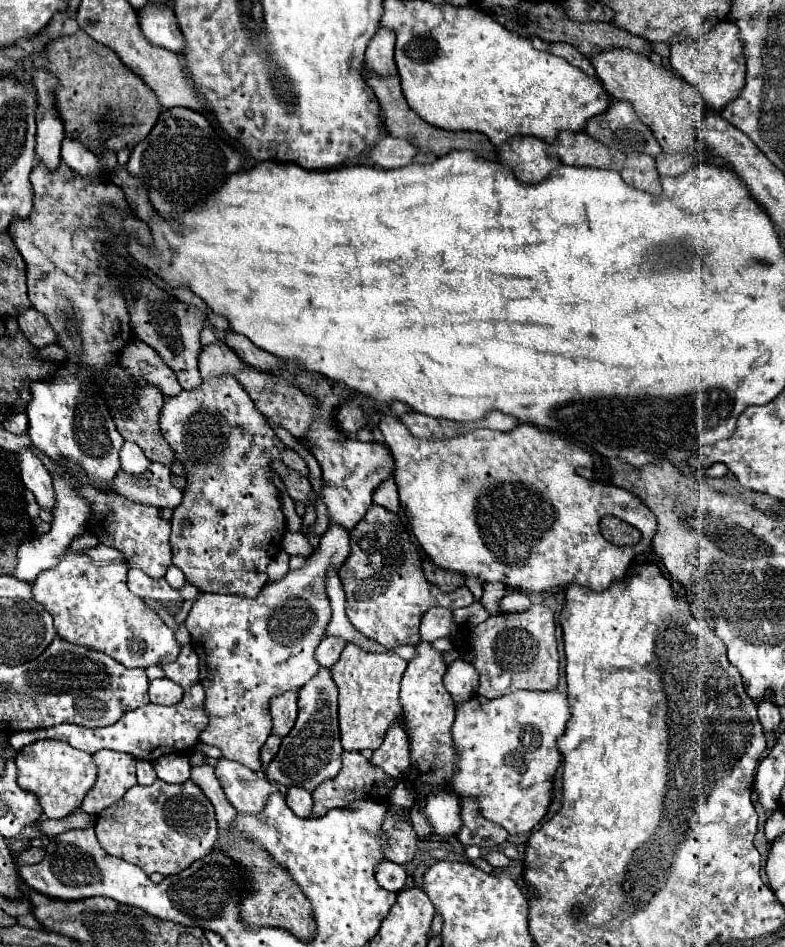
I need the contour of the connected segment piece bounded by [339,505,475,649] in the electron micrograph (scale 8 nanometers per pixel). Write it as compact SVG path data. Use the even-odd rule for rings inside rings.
M371 505L365 517L351 531L351 553L339 569L339 579L345 589L347 617L353 627L387 649L397 645L417 645L421 641L421 617L431 607L453 611L475 601L467 587L453 593L441 593L435 585L425 581L421 573L421 557L411 545L407 533L401 535L401 521L395 513L377 505Z

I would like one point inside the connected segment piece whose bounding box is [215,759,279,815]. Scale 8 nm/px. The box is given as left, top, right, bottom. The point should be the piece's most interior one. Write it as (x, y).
(247, 791)

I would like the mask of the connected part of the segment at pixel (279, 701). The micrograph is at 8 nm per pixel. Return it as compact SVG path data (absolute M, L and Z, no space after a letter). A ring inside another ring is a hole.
M289 691L271 701L271 717L273 717L273 735L285 737L297 719L297 693Z

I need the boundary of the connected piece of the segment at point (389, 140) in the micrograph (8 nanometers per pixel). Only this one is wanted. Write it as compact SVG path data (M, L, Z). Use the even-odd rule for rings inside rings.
M387 135L371 149L369 159L383 169L399 169L409 165L417 153L419 149L415 145L409 145L409 141Z

